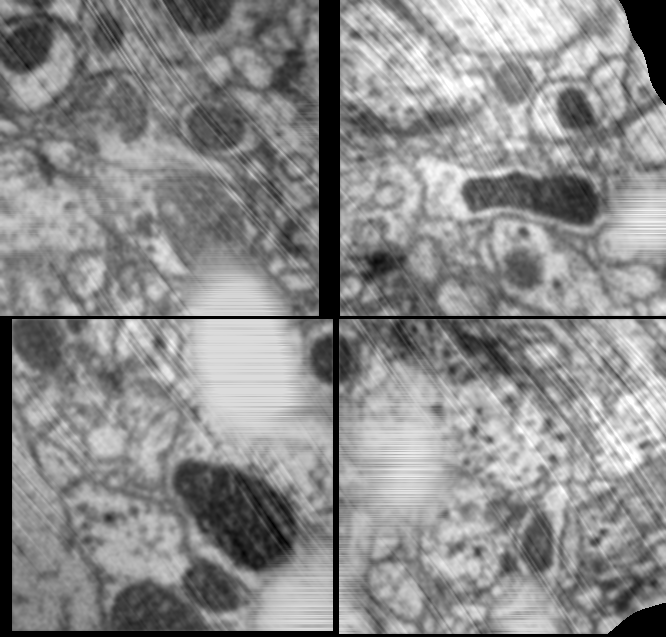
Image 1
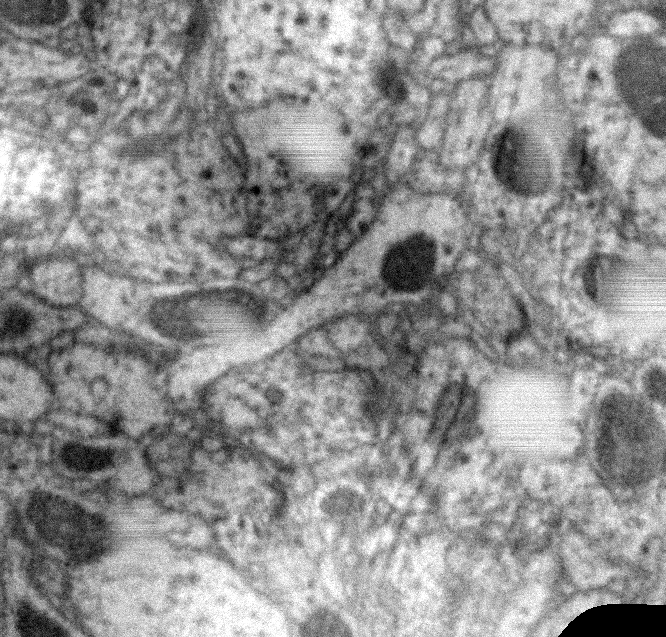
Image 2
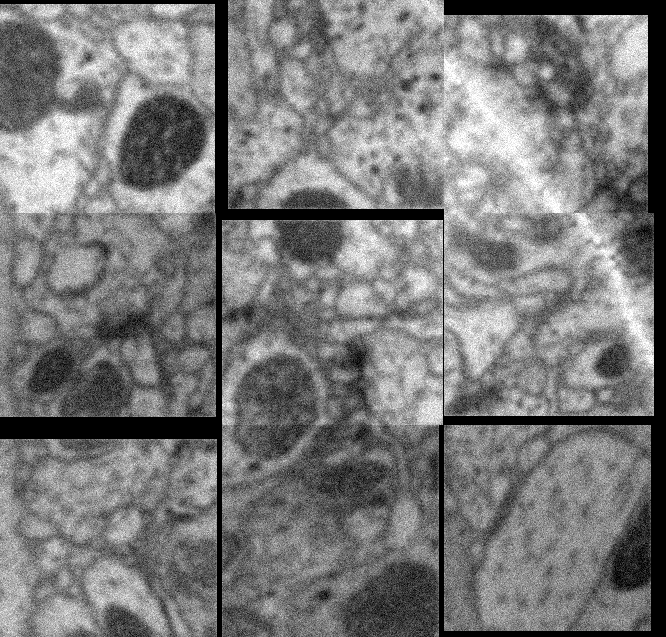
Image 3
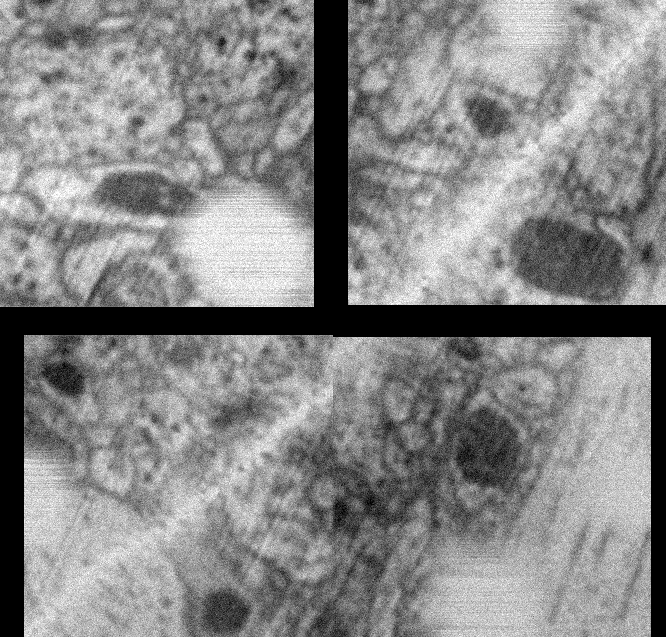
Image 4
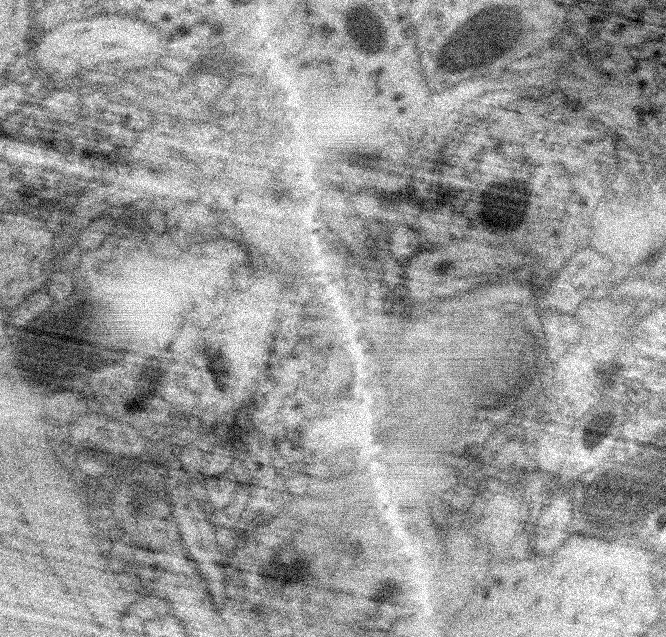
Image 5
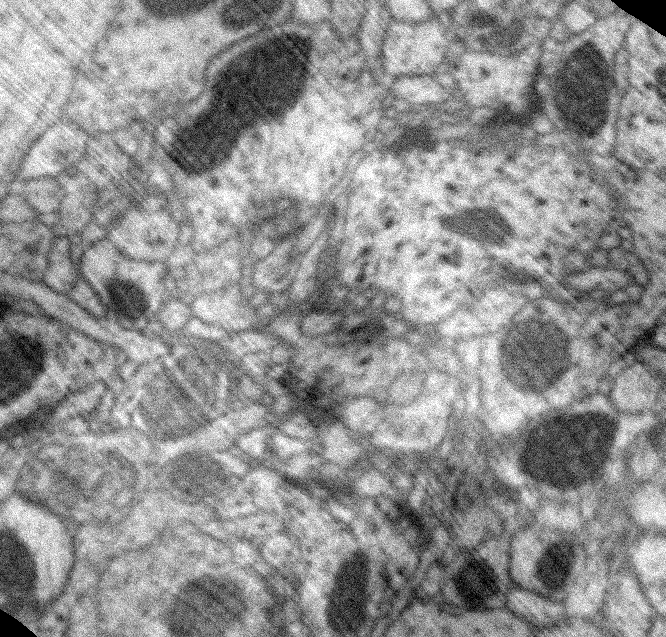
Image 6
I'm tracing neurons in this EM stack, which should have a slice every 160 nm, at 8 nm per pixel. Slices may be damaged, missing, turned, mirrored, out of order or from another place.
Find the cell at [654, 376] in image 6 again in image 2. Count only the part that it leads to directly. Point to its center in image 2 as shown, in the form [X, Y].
[58, 281]

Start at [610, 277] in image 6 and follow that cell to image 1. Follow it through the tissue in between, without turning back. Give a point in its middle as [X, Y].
[545, 354]

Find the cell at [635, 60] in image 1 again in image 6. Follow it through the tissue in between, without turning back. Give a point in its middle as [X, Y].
[628, 618]

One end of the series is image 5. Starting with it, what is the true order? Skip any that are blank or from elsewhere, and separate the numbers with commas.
5, 4, 2, 3, 1, 6

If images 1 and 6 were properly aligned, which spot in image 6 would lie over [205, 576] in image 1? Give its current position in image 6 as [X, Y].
[223, 24]

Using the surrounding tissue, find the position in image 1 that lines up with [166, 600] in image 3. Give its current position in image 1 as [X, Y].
[68, 86]

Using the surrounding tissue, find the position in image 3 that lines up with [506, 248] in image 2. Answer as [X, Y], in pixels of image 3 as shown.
[190, 216]

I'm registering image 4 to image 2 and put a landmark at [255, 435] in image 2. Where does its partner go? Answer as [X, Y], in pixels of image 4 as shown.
[185, 383]

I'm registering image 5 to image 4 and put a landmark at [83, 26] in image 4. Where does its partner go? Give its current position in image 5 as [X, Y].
[544, 90]

